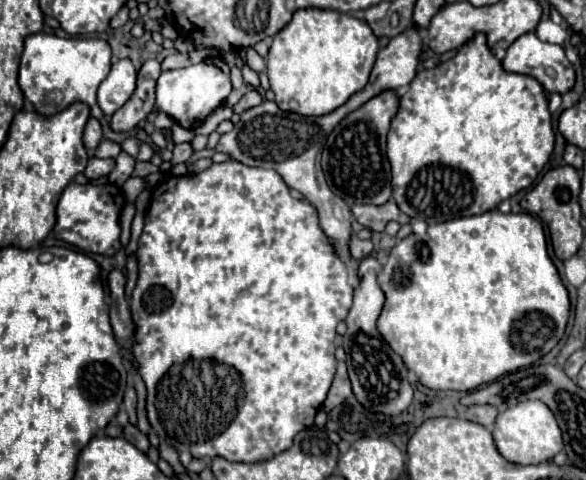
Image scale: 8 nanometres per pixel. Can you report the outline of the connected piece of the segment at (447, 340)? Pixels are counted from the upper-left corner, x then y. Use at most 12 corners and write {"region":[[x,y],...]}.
{"region":[[529,213],[391,249],[379,333],[471,391],[559,343],[569,295]]}

